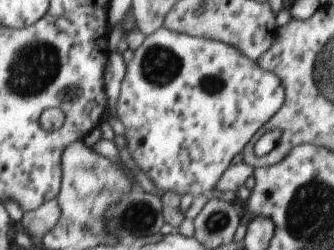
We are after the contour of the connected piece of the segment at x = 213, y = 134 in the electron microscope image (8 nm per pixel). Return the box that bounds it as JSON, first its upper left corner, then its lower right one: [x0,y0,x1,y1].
[117,27,285,198]

